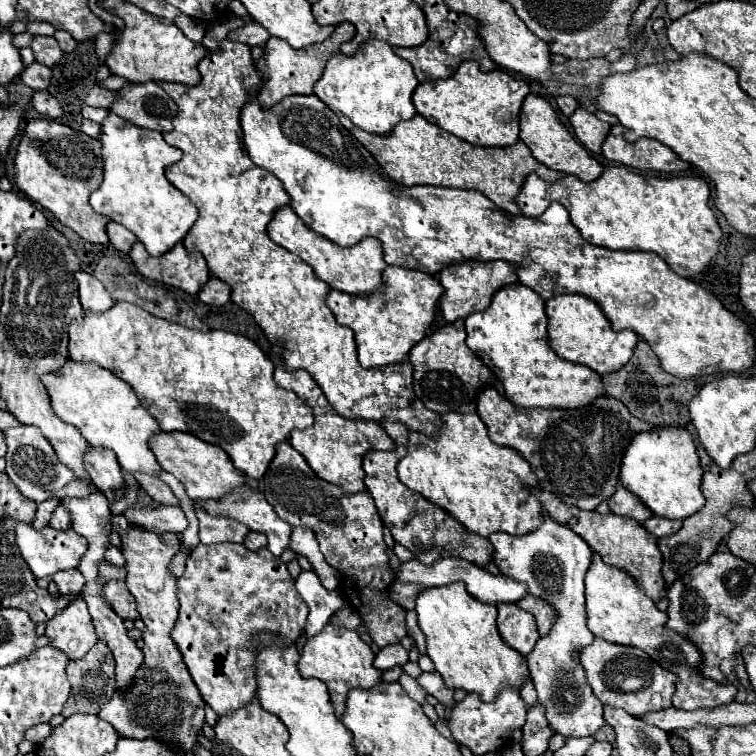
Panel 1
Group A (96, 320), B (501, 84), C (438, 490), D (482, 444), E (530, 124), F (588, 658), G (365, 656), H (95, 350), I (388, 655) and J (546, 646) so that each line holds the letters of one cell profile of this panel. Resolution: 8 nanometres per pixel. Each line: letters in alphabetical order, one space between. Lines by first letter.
A H
B
C D
E
F
G
I
J

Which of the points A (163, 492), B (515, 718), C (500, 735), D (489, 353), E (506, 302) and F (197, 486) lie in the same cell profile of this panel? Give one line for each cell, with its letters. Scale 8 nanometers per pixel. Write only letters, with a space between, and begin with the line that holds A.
A
B C
D E
F

